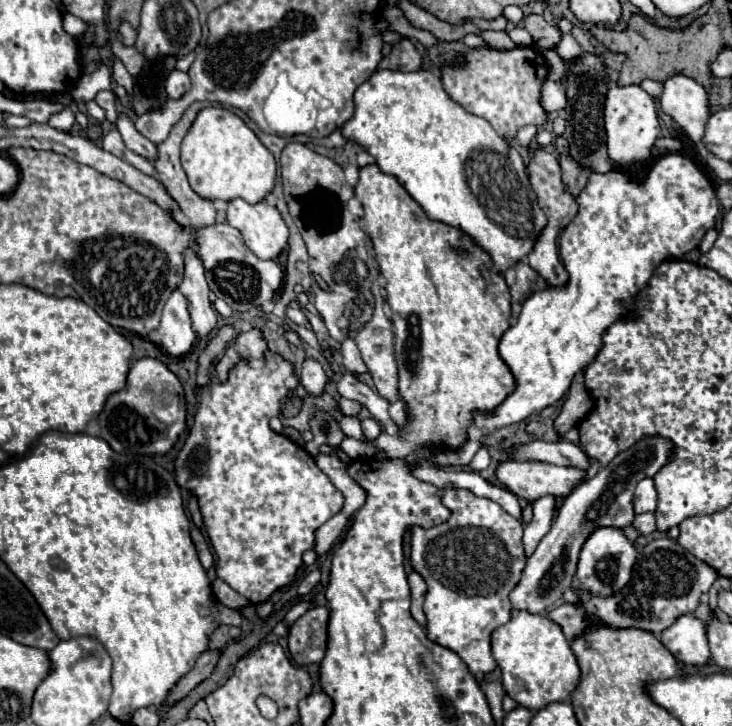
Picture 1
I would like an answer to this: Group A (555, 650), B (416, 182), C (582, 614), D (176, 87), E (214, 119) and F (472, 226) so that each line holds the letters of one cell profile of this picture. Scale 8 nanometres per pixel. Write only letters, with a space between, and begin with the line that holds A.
A
B F
C
D
E

